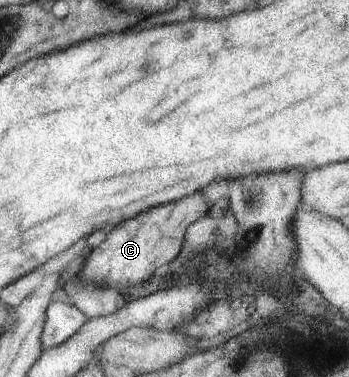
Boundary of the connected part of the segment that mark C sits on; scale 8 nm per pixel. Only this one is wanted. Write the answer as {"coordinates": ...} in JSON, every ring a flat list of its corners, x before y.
{"coordinates":[[202,192,185,196,175,202,167,202,163,206,149,208,137,214,137,218,125,220,115,226,107,234,105,242,91,251,83,269,75,277,117,288,139,284,147,280,161,264,169,264,179,254,189,225,205,217,209,211,210,202]]}

